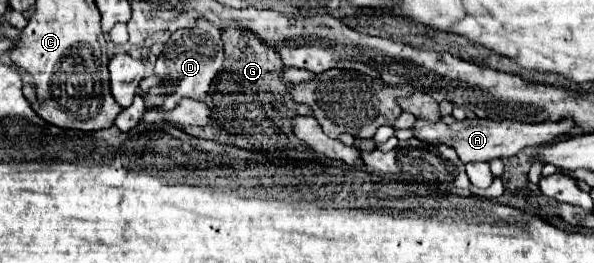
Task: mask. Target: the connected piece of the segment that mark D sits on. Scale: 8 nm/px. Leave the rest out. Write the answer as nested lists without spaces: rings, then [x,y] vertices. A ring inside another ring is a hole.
[[[198,17],[192,29],[176,29],[164,45],[162,57],[158,57],[154,73],[162,77],[162,83],[152,87],[144,95],[146,105],[164,105],[164,109],[172,109],[176,101],[182,97],[204,99],[210,81],[222,69],[222,37],[220,29],[210,23],[206,17]]]

